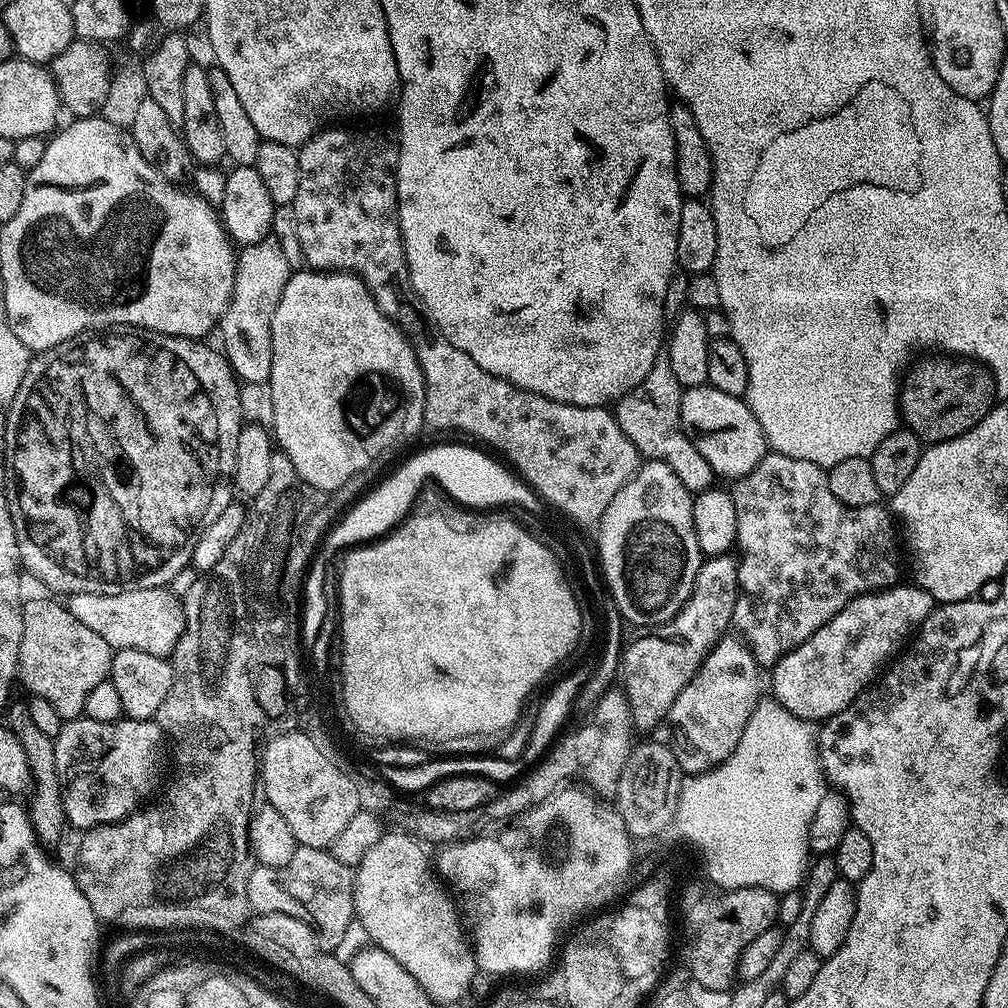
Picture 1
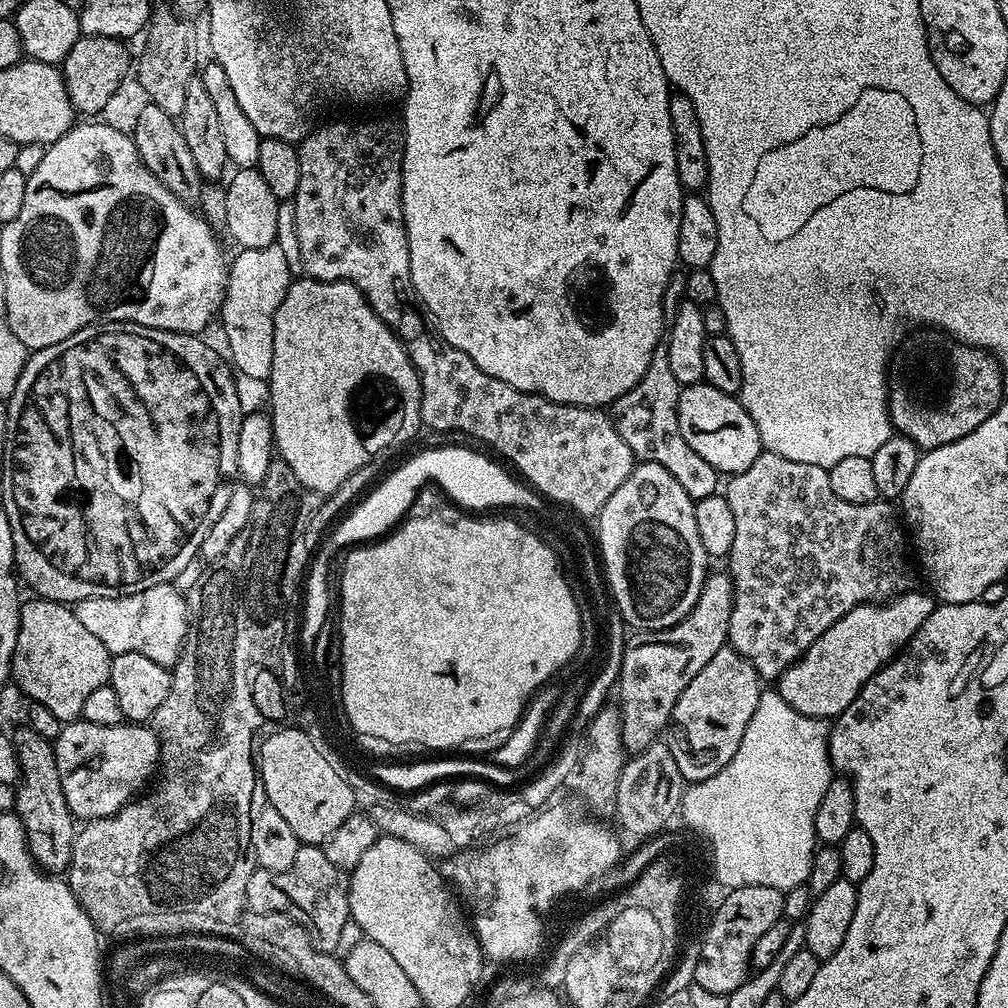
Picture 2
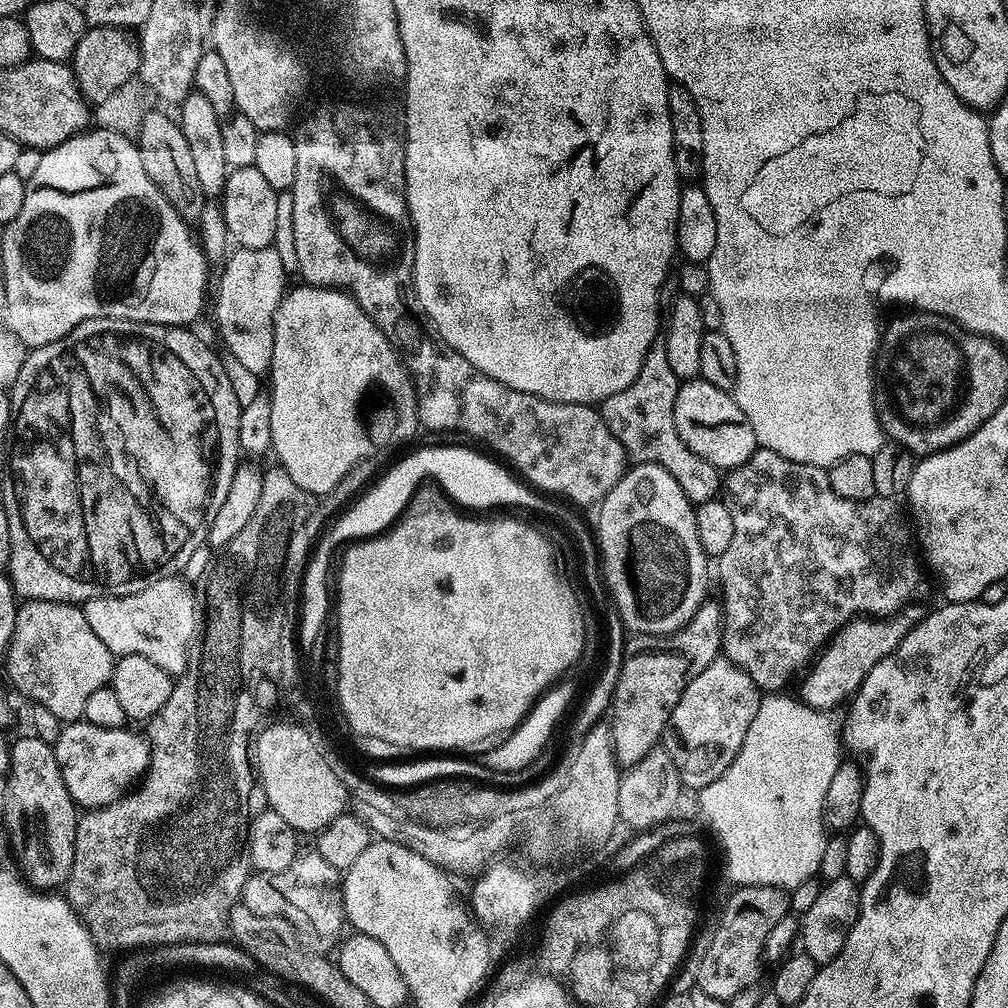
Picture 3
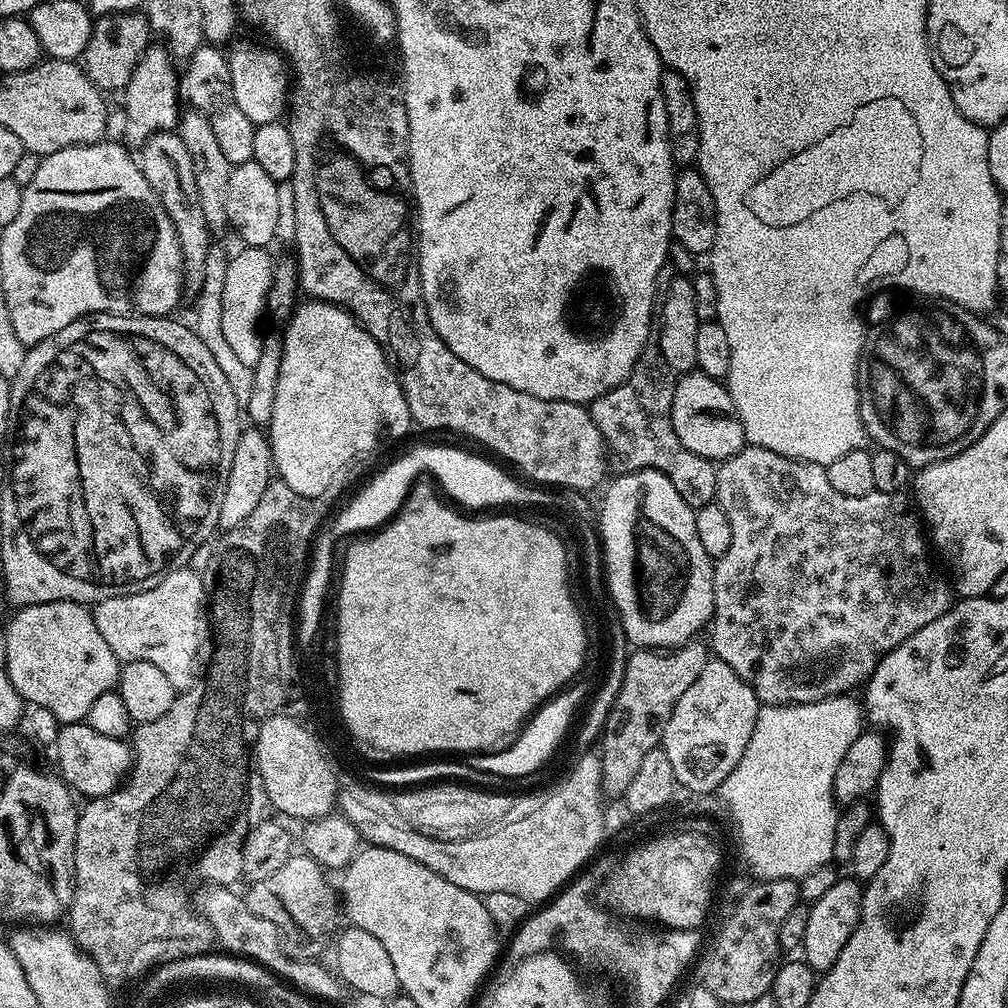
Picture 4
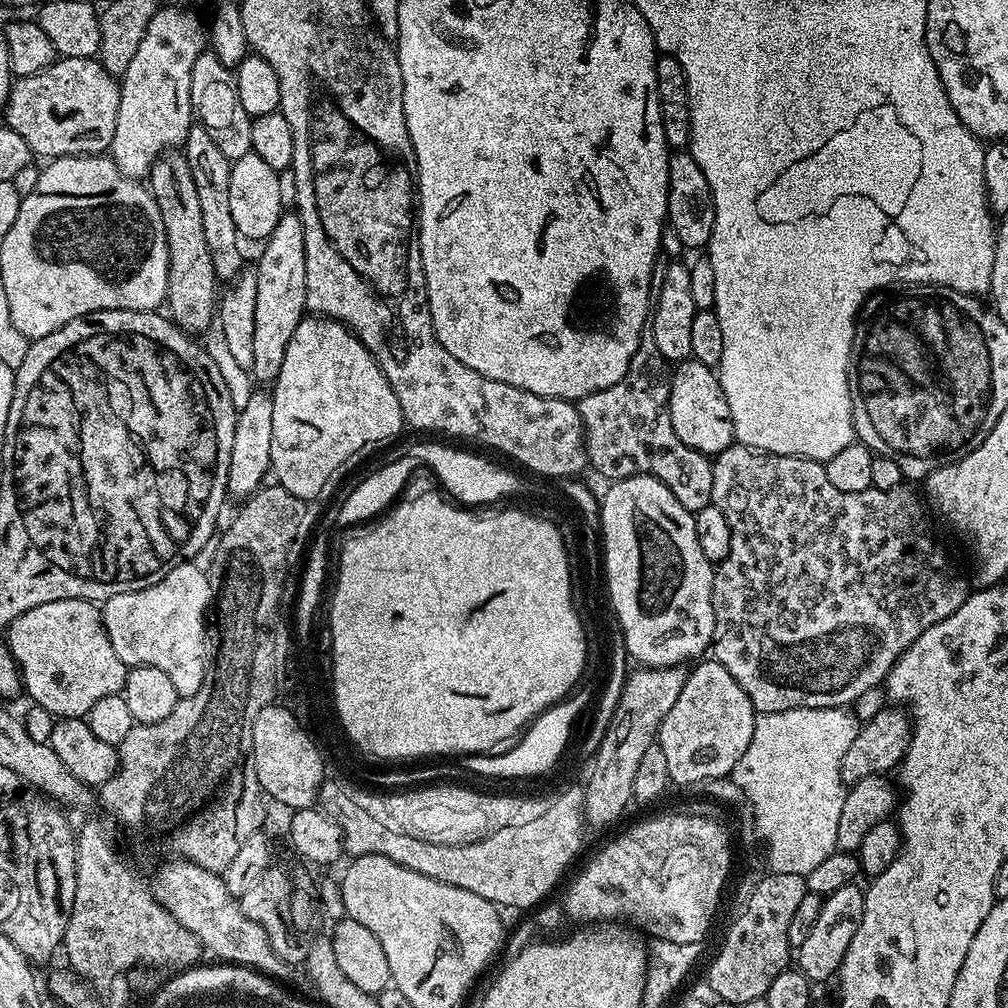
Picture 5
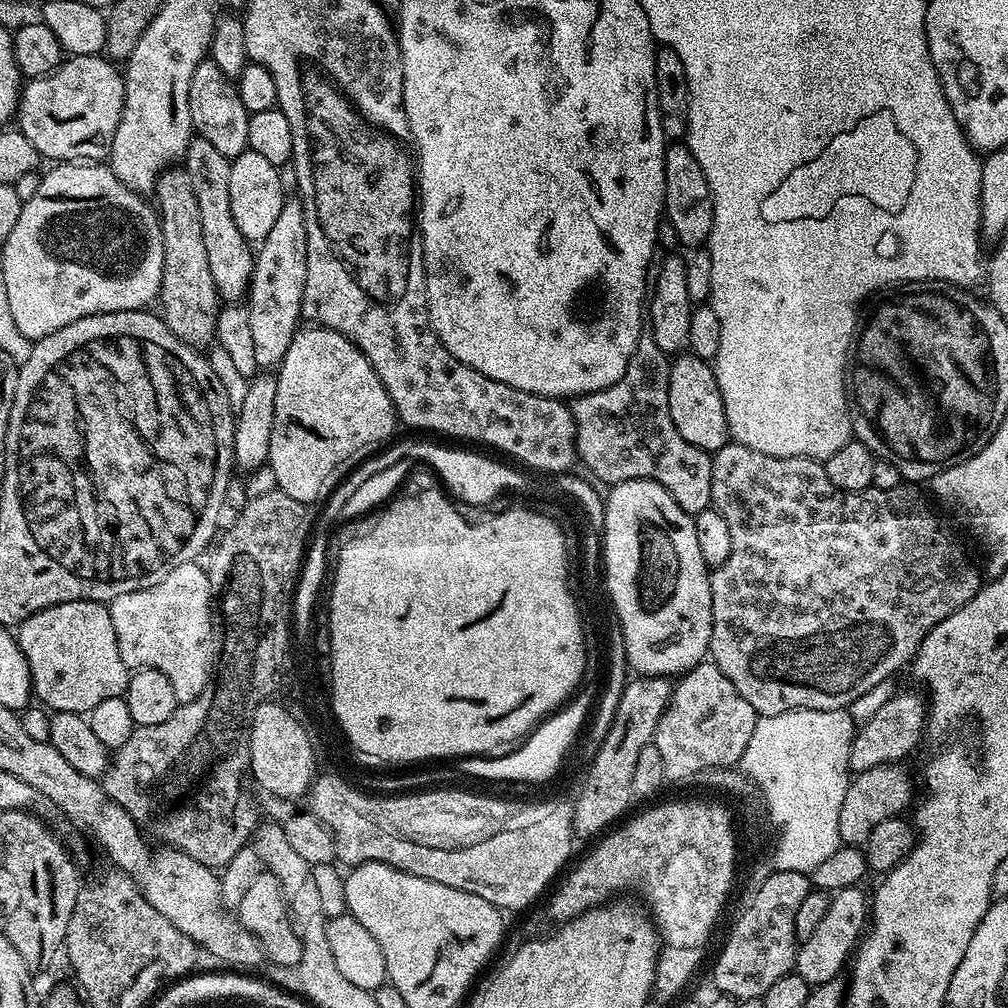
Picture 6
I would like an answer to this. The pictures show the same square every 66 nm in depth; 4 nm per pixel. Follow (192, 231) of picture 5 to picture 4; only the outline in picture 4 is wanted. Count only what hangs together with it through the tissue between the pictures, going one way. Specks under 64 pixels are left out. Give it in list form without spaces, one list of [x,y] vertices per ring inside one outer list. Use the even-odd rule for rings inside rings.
[[[169,130],[155,132],[139,152],[138,163],[142,174],[158,194],[162,210],[166,210],[174,226],[174,234],[178,234],[178,242],[184,255],[184,288],[196,294],[203,284],[206,254],[214,243],[214,234],[208,228],[202,201],[198,199],[198,186],[194,182],[194,162],[190,162],[190,150],[186,150],[186,142],[182,142],[182,138],[175,131]]]

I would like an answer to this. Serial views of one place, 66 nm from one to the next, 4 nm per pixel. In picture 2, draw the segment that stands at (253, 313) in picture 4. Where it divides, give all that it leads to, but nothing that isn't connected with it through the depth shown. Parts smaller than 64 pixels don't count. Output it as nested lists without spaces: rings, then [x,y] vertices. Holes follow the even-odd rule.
[[[276,243],[261,248],[240,248],[237,253],[228,265],[228,285],[218,320],[224,323],[224,340],[228,343],[231,367],[251,377],[268,380],[274,362],[276,307],[288,293],[294,275],[287,269],[285,255]]]

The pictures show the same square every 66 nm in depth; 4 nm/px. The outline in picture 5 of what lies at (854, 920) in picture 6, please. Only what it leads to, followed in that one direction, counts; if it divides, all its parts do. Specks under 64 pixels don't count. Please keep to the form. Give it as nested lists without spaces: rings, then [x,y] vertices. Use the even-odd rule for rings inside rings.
[[[853,882],[842,886],[842,890],[834,890],[830,895],[824,897],[824,905],[818,919],[810,930],[806,942],[802,942],[800,948],[795,949],[794,960],[802,974],[813,982],[828,980],[837,975],[846,958],[846,950],[850,950],[850,942],[854,942],[854,934],[858,934],[858,926],[862,922],[864,913],[863,887]]]

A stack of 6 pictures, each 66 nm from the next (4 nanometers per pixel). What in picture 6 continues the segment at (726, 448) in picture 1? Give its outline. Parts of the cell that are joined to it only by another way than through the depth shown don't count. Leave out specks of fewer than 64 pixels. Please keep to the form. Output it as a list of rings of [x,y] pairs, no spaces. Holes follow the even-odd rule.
[[[680,354],[668,366],[668,405],[670,418],[686,438],[694,446],[706,453],[717,452],[721,446],[729,443],[726,410],[722,402],[722,394],[718,390],[718,382],[713,365],[707,360],[691,354]]]

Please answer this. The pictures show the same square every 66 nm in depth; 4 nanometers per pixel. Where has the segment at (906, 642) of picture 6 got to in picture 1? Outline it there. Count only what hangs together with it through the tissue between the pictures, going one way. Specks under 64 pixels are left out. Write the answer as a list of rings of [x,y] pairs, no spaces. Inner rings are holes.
[[[769,451],[762,458],[762,462],[758,462],[758,466],[754,466],[754,470],[750,470],[748,476],[744,476],[741,480],[737,480],[731,485],[730,491],[734,502],[734,510],[738,514],[736,542],[739,553],[740,551],[742,552],[738,560],[740,566],[738,572],[740,592],[736,596],[732,624],[734,628],[737,628],[737,630],[735,629],[737,633],[742,632],[740,634],[752,649],[752,656],[755,657],[757,664],[761,666],[775,664],[789,649],[796,648],[803,640],[811,638],[823,624],[830,622],[830,618],[834,618],[834,614],[838,614],[838,610],[845,608],[854,597],[861,596],[863,592],[873,592],[881,588],[887,588],[901,579],[900,560],[896,557],[898,528],[894,523],[891,511],[883,503],[851,508],[842,502],[838,502],[838,498],[834,498],[834,494],[830,494],[827,471],[818,467],[814,462],[802,462],[802,458],[790,458],[781,452]]]

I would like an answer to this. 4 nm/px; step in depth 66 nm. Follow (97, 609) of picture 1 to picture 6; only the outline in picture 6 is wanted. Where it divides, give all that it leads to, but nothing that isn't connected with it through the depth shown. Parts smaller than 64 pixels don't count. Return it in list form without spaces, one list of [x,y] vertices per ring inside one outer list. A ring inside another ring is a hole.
[[[195,562],[174,566],[174,570],[170,570],[162,582],[134,590],[130,594],[118,594],[118,598],[108,604],[108,613],[114,622],[114,634],[118,638],[118,654],[122,654],[122,662],[126,662],[129,670],[162,670],[162,674],[170,678],[170,686],[174,686],[174,698],[178,698],[180,705],[194,702],[194,698],[202,694],[208,680],[211,680],[211,608],[212,581],[209,573],[200,569]]]

